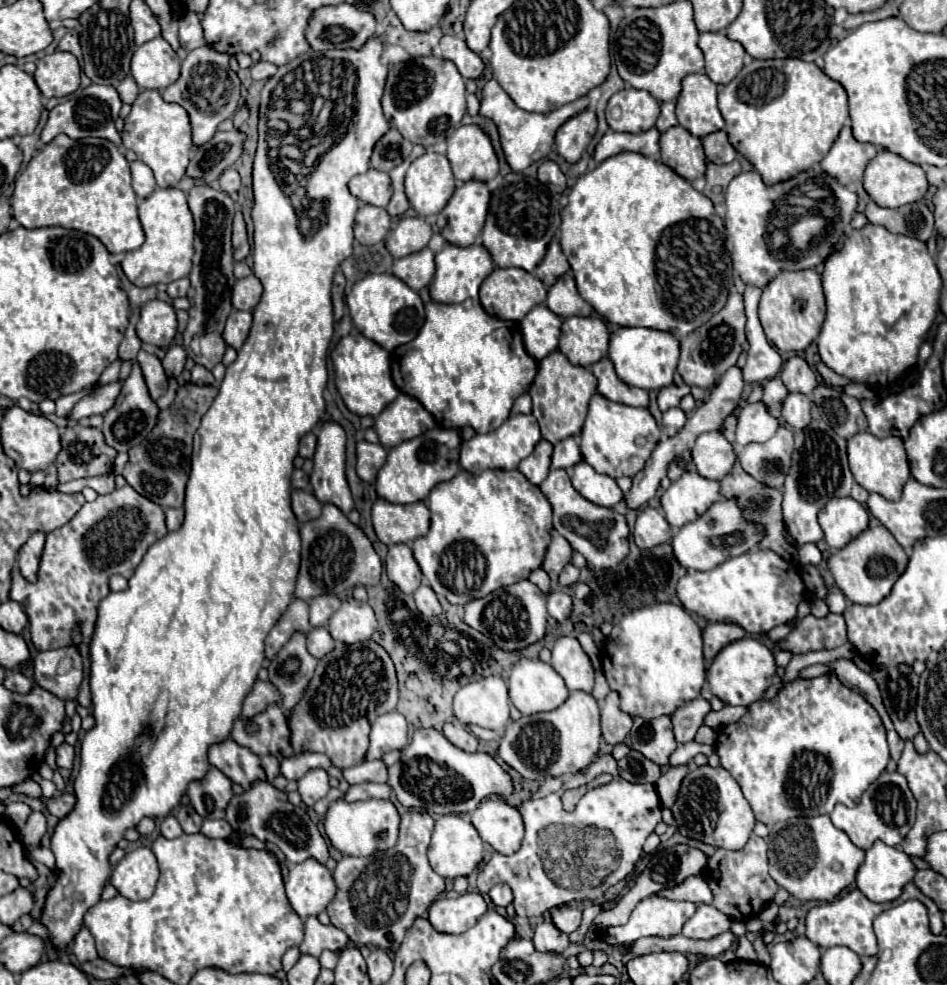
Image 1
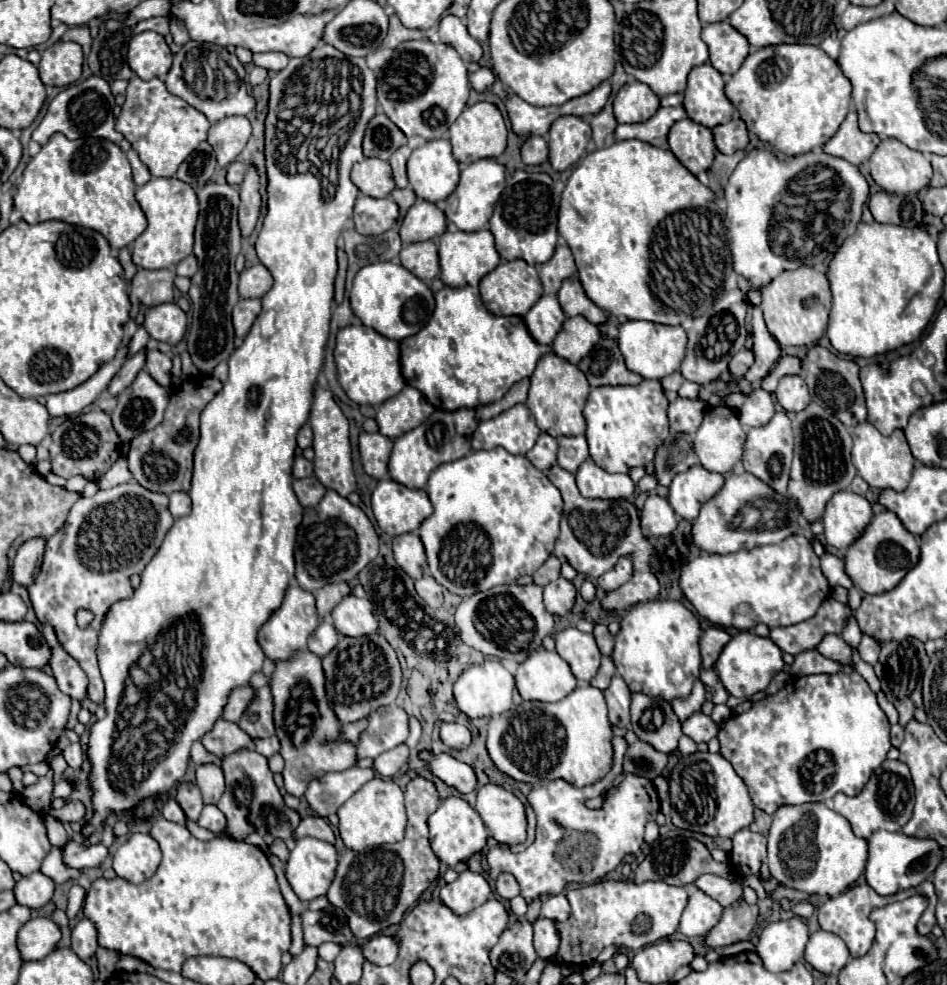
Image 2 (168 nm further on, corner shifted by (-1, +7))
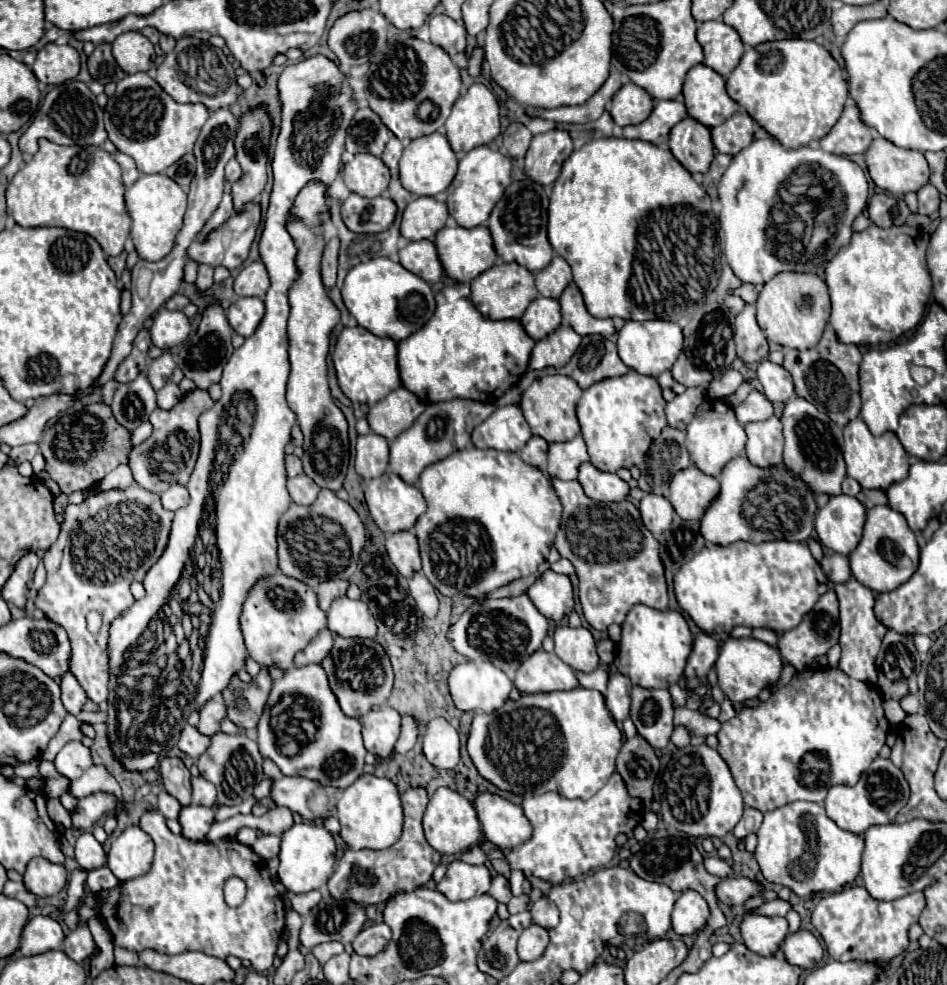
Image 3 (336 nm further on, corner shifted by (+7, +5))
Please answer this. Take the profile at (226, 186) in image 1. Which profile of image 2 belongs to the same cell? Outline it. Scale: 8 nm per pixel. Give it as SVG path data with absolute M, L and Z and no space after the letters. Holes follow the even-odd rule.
M235 160L227 166L227 184L233 184L233 186L239 186L241 180L245 176L245 164Z

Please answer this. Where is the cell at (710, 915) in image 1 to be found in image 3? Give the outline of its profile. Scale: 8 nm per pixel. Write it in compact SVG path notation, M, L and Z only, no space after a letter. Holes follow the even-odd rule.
M685 890L677 898L673 914L671 914L673 930L679 936L703 930L707 924L707 918L709 918L707 902L703 900L701 894L695 894L695 890Z

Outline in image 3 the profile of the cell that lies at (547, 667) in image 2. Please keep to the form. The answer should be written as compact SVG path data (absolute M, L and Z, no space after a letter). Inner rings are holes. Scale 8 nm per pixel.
M537 650L517 668L515 686L521 694L573 690L579 686L575 670L555 654Z

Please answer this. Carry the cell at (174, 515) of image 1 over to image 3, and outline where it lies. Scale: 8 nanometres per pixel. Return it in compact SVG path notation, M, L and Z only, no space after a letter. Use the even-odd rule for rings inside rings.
M171 484L163 494L161 494L161 502L163 502L163 508L175 512L183 506L187 506L189 502L189 492L185 486L181 484Z

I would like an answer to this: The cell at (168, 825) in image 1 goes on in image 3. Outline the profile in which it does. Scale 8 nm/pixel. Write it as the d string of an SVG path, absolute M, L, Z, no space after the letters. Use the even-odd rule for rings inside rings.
M165 790L159 792L159 812L165 816L165 818L177 818L179 816L179 810L181 810L181 804L177 798L173 798L171 794L167 794Z

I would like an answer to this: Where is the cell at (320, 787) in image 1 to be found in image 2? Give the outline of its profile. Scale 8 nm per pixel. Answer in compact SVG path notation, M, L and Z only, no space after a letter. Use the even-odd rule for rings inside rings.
M307 648L299 650L289 660L275 662L271 674L271 692L275 702L275 730L281 742L281 756L285 758L285 790L301 798L313 778L327 772L341 772L357 762L353 744L333 742L339 736L339 720L333 710L327 708L325 688L323 688L323 668L321 658Z

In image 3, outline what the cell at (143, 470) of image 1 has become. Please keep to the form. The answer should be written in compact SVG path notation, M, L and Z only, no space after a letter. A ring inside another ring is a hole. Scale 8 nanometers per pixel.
M193 390L187 396L179 400L179 404L171 410L157 408L151 414L153 434L139 446L133 448L129 456L129 466L133 470L133 478L139 486L151 492L163 492L171 484L187 484L189 476L193 472L193 466L199 456L199 428L197 418L201 412L209 410L213 406L213 400L205 390Z

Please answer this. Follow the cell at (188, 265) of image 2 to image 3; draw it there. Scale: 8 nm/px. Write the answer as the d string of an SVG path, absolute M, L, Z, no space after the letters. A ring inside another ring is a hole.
M253 202L247 210L233 212L225 224L221 224L221 226L215 228L215 230L211 230L207 236L197 238L197 240L191 244L189 258L191 258L191 260L197 260L199 264L211 264L211 266L215 266L215 268L217 268L217 266L225 266L225 268L233 270L233 268L241 266L243 260L245 260L247 254L249 254L251 242L255 240L259 222L261 222L261 206L259 206L259 202Z

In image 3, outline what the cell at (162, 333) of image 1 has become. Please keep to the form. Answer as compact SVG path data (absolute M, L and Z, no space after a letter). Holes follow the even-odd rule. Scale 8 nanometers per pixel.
M163 308L153 316L153 326L149 328L149 332L157 348L169 350L187 340L191 332L191 322L183 312L171 312Z

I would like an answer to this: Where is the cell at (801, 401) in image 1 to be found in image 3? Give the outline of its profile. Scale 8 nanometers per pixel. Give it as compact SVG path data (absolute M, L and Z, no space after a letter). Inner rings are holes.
M761 360L757 366L757 378L771 402L787 402L795 394L791 374L787 374L787 370L779 364Z

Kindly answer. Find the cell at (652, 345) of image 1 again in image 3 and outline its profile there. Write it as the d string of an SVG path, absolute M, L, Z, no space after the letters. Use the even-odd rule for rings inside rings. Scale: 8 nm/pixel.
M645 320L645 322L627 322L619 332L617 332L617 348L621 360L633 368L639 374L653 376L657 378L661 372L671 370L675 364L675 358L683 350L683 332L681 326L669 320Z

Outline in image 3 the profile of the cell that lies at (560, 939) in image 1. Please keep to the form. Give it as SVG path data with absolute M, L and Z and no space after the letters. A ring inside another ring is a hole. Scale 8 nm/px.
M531 924L519 938L519 946L517 946L517 954L521 962L533 962L537 960L545 948L549 944L549 934L545 928Z

